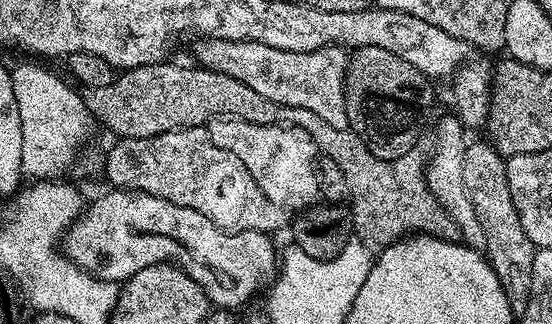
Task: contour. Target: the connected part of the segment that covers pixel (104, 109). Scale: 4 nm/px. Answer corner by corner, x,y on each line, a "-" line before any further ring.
170,63
141,64
139,68
132,68
115,75
114,81
108,86
85,89
84,99
91,117
97,123
99,120
108,131
115,132
115,137
123,140
152,138
156,134
164,134
177,128
201,128
219,118
233,118
260,126
281,124
287,128
303,128
308,130
319,153
332,158
332,162
336,162
336,166
340,166
340,171
344,173
344,179
348,181
350,191
348,207
354,218
354,231
366,248
381,250
411,234
435,236
441,240
457,241
459,239
456,222
452,222
444,206
440,206
440,202
430,193
430,188
426,185
426,160
424,152
422,156
421,147
415,146
412,150
408,150
408,154
395,160
381,160
376,158
376,154
372,154
372,150
368,150
366,143
350,131
349,127
328,126
328,122
324,122
320,114
312,114
312,110
272,102
272,98
264,98
264,94
252,90
252,86
244,86
244,82
228,74
220,74
211,68
201,66
185,68
182,64

